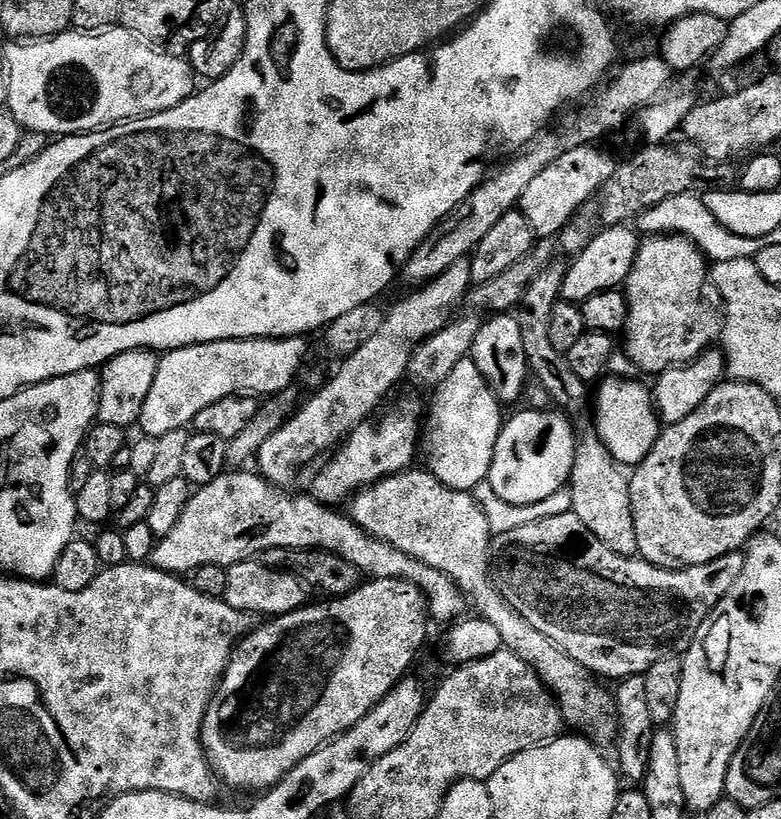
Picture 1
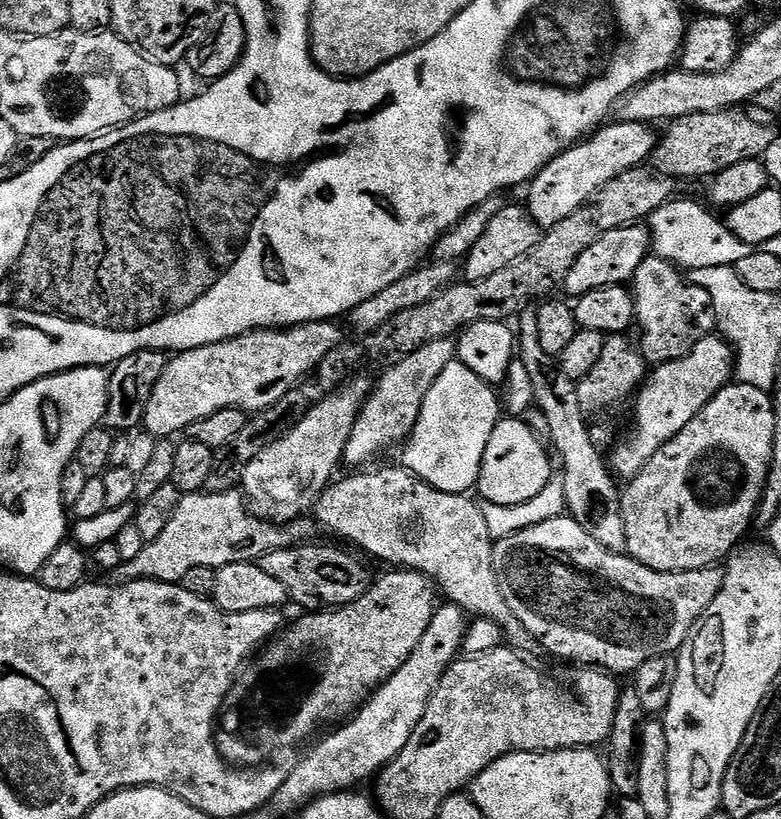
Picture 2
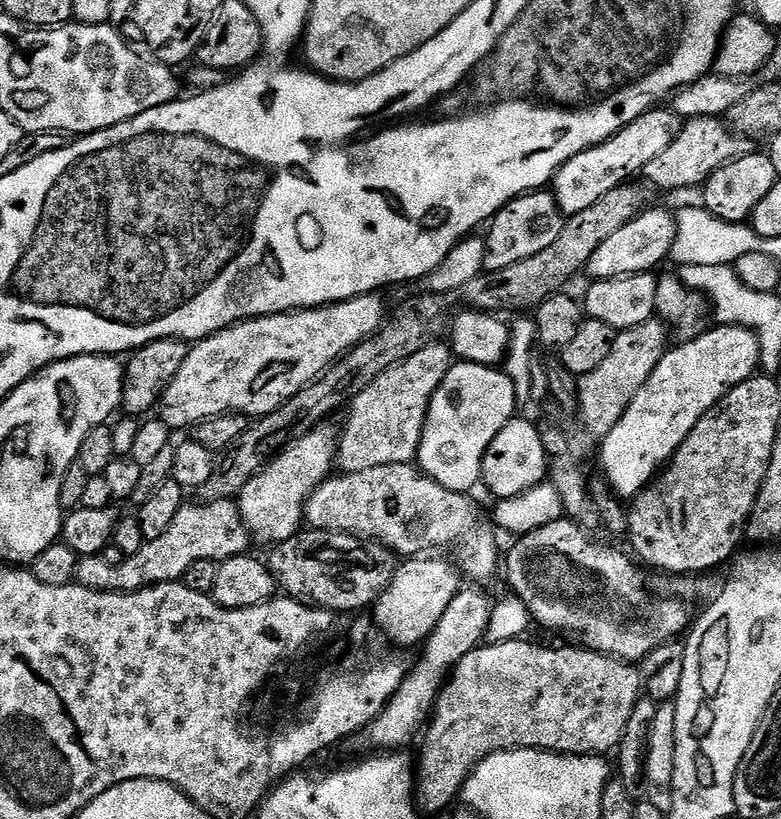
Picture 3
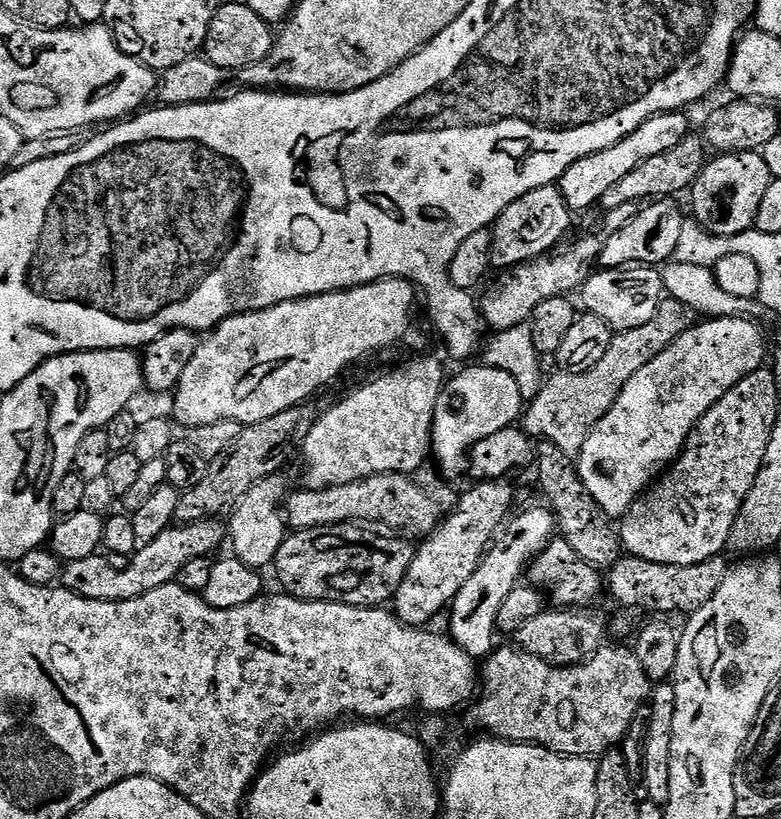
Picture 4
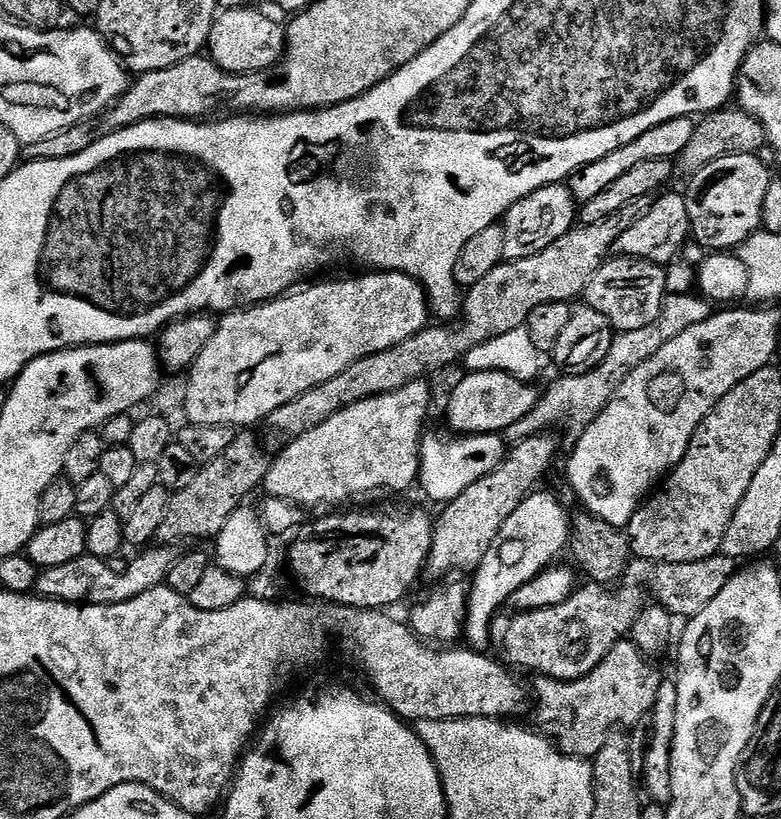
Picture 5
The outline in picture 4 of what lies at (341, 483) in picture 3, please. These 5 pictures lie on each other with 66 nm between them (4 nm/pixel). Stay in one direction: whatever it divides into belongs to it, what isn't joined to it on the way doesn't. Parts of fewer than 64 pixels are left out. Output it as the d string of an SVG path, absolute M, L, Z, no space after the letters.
M391 472L350 482L346 486L334 486L322 490L304 488L299 490L300 492L289 491L282 505L282 511L287 527L292 530L332 528L336 524L353 522L363 522L368 526L384 523L388 527L385 529L395 530L405 537L427 538L436 531L436 525L442 519L442 511L440 512L439 506L412 480L415 479L411 475Z

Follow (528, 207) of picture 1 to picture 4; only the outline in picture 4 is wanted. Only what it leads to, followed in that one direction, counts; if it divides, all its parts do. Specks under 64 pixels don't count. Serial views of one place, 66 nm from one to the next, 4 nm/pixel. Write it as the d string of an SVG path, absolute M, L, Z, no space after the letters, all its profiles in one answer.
M684 110L659 112L654 118L642 122L642 126L634 130L634 134L622 138L622 142L574 162L574 166L567 168L558 181L562 198L573 213L580 214L583 208L595 209L606 194L606 190L610 190L610 186L615 186L617 182L622 182L622 178L626 178L626 174L634 170L634 166L646 162L646 158L654 158L658 154L674 150L674 146L678 146L678 142L682 142L690 134L688 115L689 113Z

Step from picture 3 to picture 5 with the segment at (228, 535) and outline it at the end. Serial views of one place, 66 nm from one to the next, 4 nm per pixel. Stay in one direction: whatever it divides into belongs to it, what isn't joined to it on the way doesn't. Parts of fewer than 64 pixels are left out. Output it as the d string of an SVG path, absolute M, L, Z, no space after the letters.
M152 546L131 557L126 574L117 574L110 570L107 560L99 560L96 556L86 554L82 558L74 558L74 562L66 562L62 566L43 569L36 583L35 591L48 600L65 600L67 604L130 602L130 598L138 598L138 594L146 594L146 590L161 587L167 581L170 566L174 566L176 558L177 553L171 547Z

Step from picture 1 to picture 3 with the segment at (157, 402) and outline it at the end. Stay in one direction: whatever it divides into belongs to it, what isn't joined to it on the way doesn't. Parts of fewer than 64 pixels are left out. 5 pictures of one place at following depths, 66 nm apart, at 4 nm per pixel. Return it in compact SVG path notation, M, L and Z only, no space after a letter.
M380 294L356 296L352 300L343 300L337 304L326 304L323 308L301 308L295 312L279 312L273 316L255 316L253 320L242 320L238 324L229 324L221 332L215 332L213 336L207 336L205 340L195 341L188 349L186 362L182 362L178 374L174 374L174 382L170 382L170 386L165 390L163 396L160 397L158 405L159 419L164 421L164 425L169 430L176 430L176 428L188 430L191 429L192 425L201 424L202 421L208 420L211 416L223 416L232 413L249 418L259 418L270 414L274 410L278 410L278 406L282 406L290 398L294 398L294 394L298 394L298 390L302 390L307 384L314 383L316 377L324 373L331 364L336 363L341 356L344 356L354 346L361 344L363 340L369 340L380 329L386 320L382 297L383 295Z

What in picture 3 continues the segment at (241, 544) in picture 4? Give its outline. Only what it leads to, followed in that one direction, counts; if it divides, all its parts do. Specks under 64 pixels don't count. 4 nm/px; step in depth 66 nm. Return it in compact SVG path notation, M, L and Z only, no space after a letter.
M328 422L318 424L304 436L299 436L272 457L257 476L246 482L238 497L238 507L249 537L255 543L257 540L260 544L275 546L301 531L305 523L304 507L310 494L314 494L316 487L333 475L337 463L338 432L330 425Z

